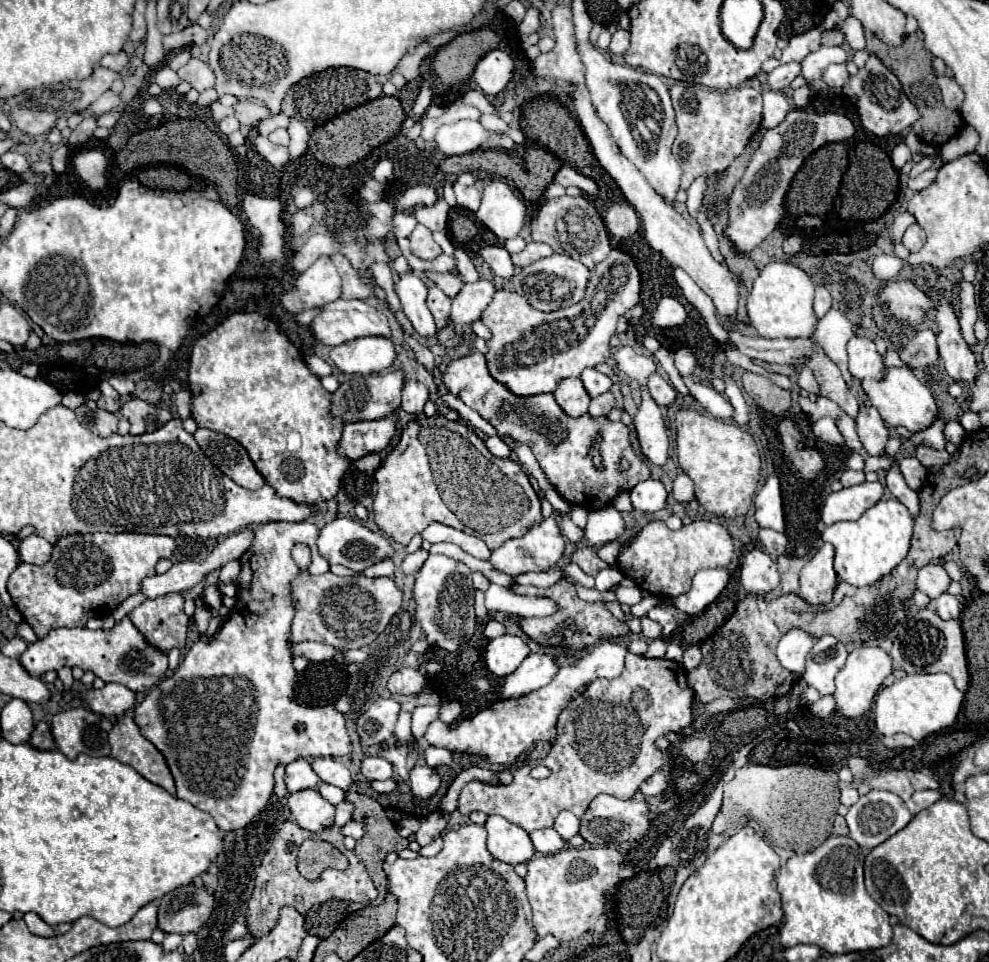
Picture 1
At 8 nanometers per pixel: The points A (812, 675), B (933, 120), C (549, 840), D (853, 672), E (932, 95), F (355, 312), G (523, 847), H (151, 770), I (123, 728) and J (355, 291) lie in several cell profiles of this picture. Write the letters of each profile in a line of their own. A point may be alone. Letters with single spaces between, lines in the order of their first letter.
A
B E
C
D
F
G
H I
J

